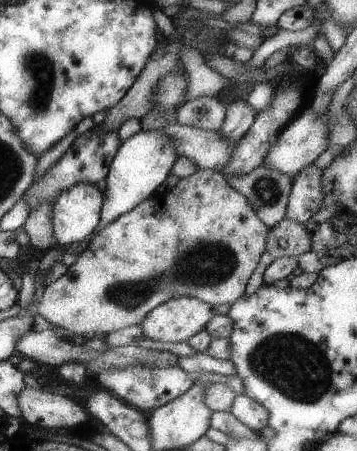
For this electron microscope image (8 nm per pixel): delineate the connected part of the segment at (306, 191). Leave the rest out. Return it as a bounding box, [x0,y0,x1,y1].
[285,164,323,224]

